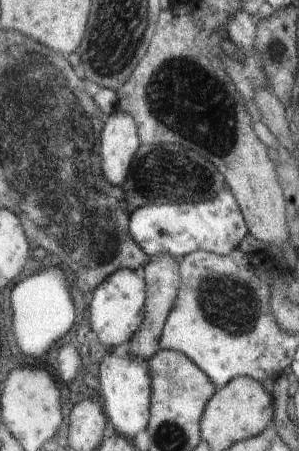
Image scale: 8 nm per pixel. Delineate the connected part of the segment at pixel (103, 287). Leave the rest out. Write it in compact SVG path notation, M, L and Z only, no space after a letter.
M143 267L137 269L119 269L111 273L93 291L89 305L91 329L97 335L101 345L115 347L129 341L145 315L145 277Z

